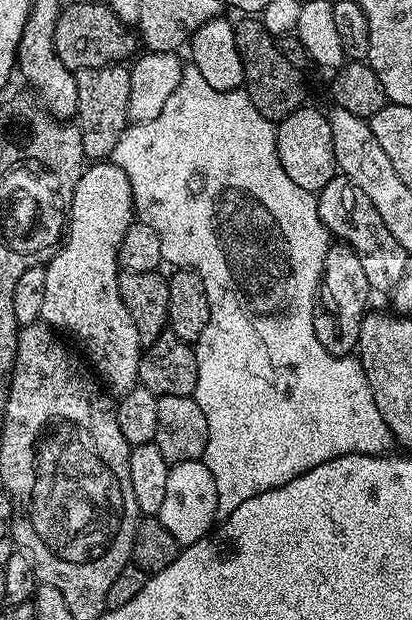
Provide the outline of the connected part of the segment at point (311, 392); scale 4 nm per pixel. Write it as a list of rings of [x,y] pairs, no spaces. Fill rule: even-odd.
[[[190,63],[183,68],[180,85],[176,87],[176,91],[172,91],[172,96],[168,98],[168,103],[164,103],[164,111],[160,111],[160,115],[156,115],[156,119],[127,124],[126,130],[120,135],[120,139],[116,143],[116,147],[112,154],[112,160],[116,167],[120,167],[120,171],[124,171],[124,175],[128,175],[128,183],[132,187],[132,199],[134,200],[134,212],[137,220],[148,223],[148,227],[152,227],[152,231],[156,231],[156,235],[160,235],[160,251],[162,252],[163,262],[165,262],[167,266],[170,264],[170,267],[194,269],[196,275],[200,275],[200,279],[204,279],[204,291],[208,291],[210,318],[208,319],[208,327],[204,327],[204,331],[198,336],[198,340],[194,345],[194,354],[196,355],[196,363],[198,364],[198,378],[196,379],[196,387],[194,388],[192,396],[194,400],[198,402],[200,411],[204,411],[204,419],[208,419],[208,431],[210,434],[208,435],[204,460],[208,467],[208,471],[212,471],[212,479],[216,479],[216,507],[218,508],[218,517],[224,519],[228,515],[232,515],[232,511],[236,511],[236,507],[240,507],[240,503],[245,503],[247,499],[252,499],[252,495],[260,495],[264,491],[272,491],[273,489],[284,487],[284,483],[288,483],[292,479],[304,475],[312,467],[316,467],[325,461],[331,461],[337,457],[352,455],[353,453],[363,453],[369,457],[389,454],[391,452],[390,445],[393,446],[395,444],[395,439],[390,433],[390,428],[384,423],[380,411],[376,407],[376,399],[372,399],[372,387],[368,387],[368,375],[364,375],[364,367],[362,366],[361,360],[333,357],[331,353],[324,351],[324,347],[320,347],[320,339],[316,339],[316,331],[314,330],[314,299],[318,296],[318,284],[322,278],[324,255],[332,243],[332,238],[320,219],[317,196],[308,191],[304,191],[304,187],[296,187],[296,183],[292,183],[292,179],[288,179],[288,174],[284,172],[284,167],[278,158],[278,131],[275,122],[269,121],[264,115],[260,115],[260,111],[256,111],[252,99],[245,91],[242,89],[234,89],[230,93],[216,91],[209,86],[207,80],[204,79],[204,75],[200,75],[198,68]]]

